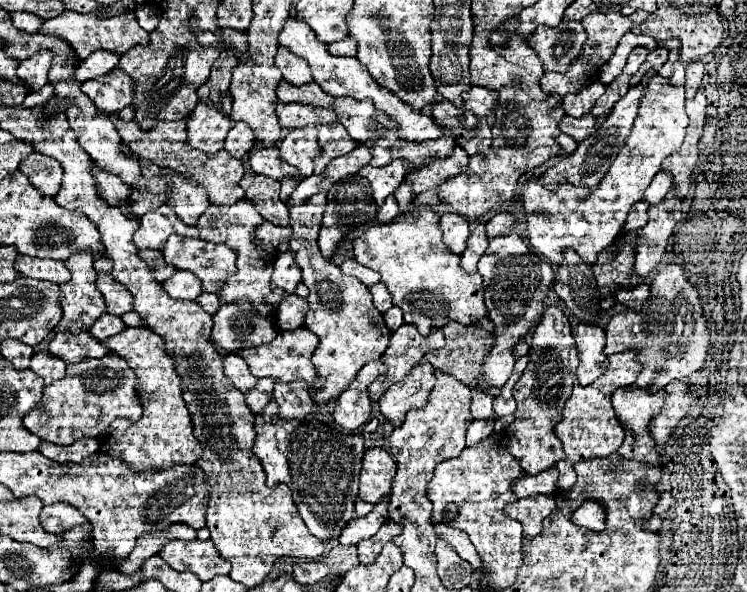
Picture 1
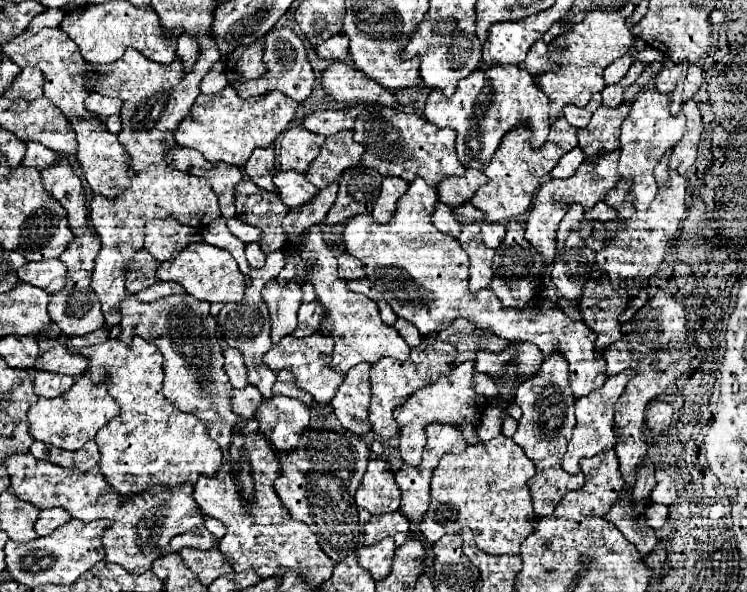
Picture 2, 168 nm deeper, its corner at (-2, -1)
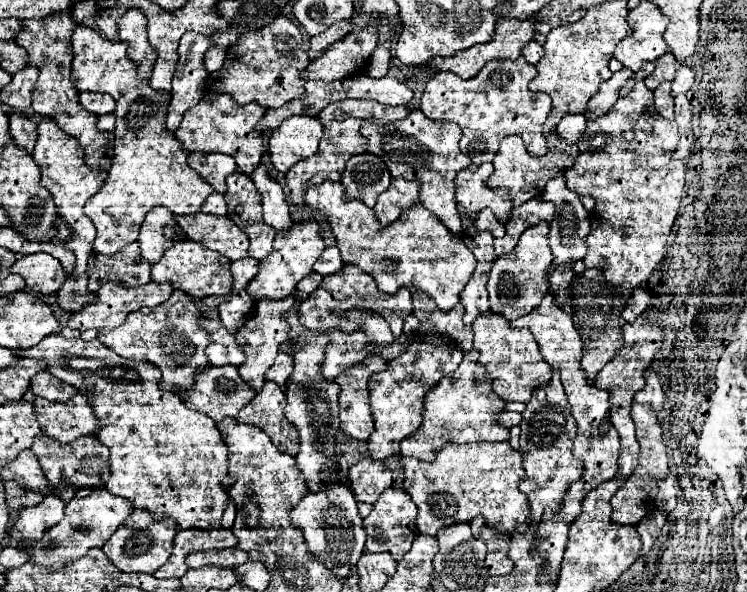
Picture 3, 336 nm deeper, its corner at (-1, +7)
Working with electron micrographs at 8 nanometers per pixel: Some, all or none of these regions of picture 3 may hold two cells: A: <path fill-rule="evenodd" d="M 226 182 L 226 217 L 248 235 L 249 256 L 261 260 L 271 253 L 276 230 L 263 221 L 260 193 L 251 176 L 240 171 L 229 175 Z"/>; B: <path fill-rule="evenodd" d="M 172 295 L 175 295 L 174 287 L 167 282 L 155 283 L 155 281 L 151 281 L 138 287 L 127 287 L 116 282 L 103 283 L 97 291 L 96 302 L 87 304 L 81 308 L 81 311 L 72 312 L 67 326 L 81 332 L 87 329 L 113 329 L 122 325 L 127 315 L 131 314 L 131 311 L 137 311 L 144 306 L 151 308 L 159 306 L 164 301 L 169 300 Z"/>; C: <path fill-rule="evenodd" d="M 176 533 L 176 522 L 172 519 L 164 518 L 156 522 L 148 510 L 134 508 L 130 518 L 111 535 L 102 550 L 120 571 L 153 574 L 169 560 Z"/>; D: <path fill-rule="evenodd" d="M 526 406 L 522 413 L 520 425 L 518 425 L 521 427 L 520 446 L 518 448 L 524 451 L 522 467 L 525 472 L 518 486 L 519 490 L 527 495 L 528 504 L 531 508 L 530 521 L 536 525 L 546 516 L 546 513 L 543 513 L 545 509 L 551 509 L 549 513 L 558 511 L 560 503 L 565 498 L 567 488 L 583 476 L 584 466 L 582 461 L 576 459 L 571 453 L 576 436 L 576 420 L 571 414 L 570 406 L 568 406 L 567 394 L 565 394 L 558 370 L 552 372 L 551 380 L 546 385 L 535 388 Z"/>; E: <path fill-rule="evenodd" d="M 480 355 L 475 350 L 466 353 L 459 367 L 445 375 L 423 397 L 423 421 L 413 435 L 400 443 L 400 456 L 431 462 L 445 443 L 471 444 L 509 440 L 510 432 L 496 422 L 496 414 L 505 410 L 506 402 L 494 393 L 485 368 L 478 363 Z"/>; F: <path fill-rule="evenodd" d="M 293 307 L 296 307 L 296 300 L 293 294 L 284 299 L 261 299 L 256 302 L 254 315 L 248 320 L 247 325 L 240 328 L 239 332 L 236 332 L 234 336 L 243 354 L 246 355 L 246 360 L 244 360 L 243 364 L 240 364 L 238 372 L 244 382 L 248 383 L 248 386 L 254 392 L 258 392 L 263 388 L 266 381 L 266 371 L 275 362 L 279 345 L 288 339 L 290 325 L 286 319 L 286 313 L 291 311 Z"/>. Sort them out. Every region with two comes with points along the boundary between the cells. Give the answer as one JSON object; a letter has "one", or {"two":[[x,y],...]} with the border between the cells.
{"A":"one","B":"one","C":"one","D":"one","E":"one","F":"one"}

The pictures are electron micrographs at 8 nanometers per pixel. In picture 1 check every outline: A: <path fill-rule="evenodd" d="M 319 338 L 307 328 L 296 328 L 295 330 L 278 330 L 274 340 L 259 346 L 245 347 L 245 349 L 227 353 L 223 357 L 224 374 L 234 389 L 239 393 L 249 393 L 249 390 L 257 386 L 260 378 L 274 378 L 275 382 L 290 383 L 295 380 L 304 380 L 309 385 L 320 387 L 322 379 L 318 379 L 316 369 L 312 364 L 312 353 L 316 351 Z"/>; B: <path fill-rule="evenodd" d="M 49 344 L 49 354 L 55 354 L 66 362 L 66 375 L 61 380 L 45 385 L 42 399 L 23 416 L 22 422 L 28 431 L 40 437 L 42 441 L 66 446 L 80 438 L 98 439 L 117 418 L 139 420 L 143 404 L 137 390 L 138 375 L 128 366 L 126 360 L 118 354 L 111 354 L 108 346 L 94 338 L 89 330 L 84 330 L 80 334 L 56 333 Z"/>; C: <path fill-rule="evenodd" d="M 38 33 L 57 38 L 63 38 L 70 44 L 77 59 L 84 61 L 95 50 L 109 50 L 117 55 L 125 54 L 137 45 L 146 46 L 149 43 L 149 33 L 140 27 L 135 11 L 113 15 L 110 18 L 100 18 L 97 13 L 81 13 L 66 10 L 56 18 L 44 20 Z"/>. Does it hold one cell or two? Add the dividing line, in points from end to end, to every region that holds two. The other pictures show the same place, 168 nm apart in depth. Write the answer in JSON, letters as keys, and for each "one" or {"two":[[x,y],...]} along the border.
{"A":{"two":[[234,353],[245,362],[249,371],[259,378]]},"B":{"two":[[110,353],[101,357],[84,357],[66,365]]},"C":"one"}

